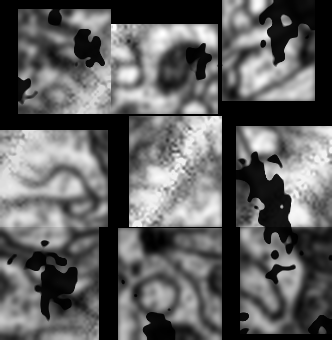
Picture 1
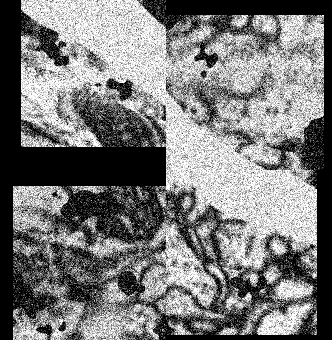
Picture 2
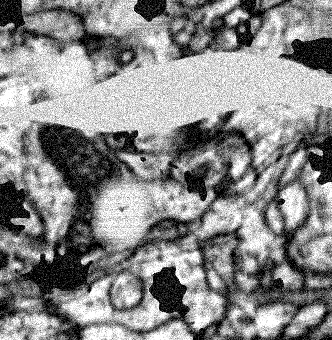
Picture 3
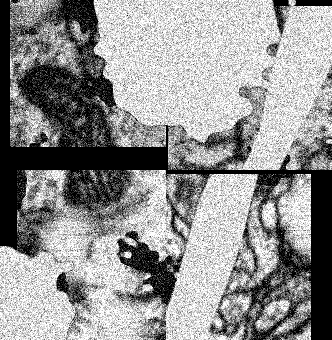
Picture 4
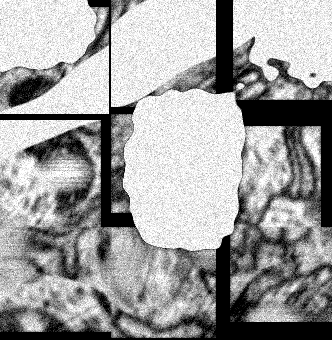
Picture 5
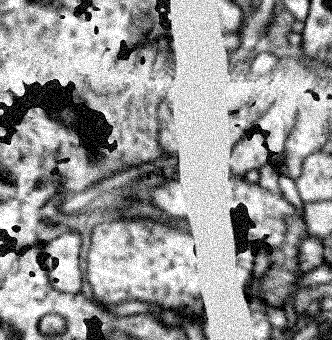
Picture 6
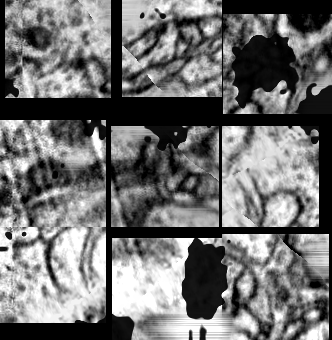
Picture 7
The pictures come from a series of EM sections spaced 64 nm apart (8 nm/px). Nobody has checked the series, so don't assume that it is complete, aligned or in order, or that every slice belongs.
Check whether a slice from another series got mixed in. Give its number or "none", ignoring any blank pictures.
none

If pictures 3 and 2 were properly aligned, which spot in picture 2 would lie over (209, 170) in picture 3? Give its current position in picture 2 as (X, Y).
(205, 104)

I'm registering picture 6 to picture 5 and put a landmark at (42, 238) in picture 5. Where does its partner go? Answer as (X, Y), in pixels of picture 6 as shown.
(51, 225)

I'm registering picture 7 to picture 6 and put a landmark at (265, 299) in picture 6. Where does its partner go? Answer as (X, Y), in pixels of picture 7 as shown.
(245, 310)

